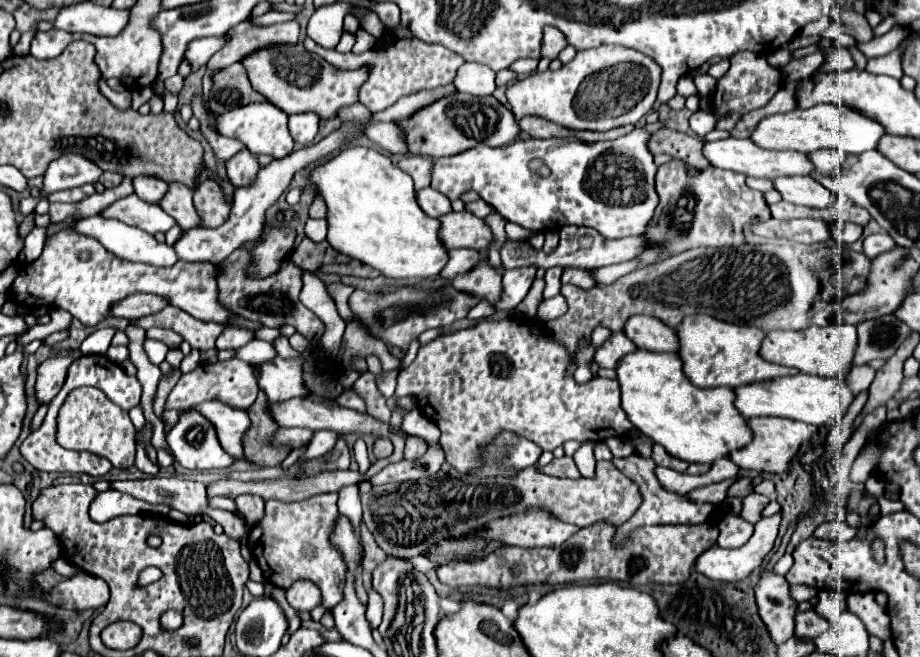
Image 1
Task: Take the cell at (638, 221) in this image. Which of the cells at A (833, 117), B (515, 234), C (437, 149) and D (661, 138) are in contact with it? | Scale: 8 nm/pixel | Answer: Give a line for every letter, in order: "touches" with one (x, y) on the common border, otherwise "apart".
A: apart
B: touches (522, 227)
C: touches (474, 147)
D: touches (648, 145)

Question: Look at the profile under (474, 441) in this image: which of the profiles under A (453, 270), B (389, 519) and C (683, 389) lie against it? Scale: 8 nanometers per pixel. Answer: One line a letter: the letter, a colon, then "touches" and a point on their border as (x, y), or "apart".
A: apart
B: touches (455, 468)
C: touches (621, 406)

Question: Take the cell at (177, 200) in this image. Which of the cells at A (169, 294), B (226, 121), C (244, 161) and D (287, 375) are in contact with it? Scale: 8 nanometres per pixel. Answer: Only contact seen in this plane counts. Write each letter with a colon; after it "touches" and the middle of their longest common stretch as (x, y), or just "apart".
A: apart
B: apart
C: apart
D: apart

